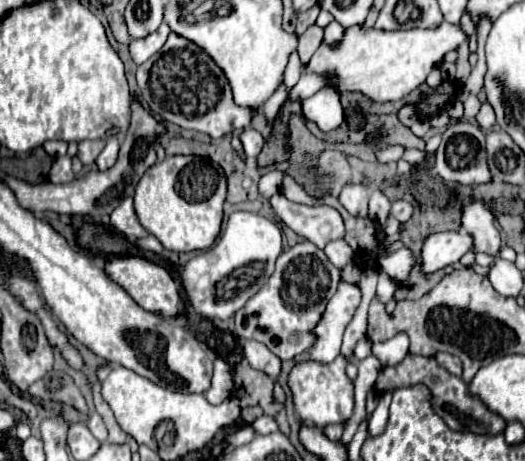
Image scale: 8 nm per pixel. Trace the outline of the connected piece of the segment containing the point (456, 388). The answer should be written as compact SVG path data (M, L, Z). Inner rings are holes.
M406 355L404 361L400 361L398 365L384 367L378 373L374 391L378 395L382 395L386 391L396 391L396 389L414 387L414 385L426 385L428 387L428 391L430 391L430 405L432 405L434 413L452 431L470 431L470 433L476 433L476 435L492 435L492 411L488 411L480 399L474 399L474 395L470 395L466 391L466 383L460 377L450 375L444 367L440 367L434 357Z

